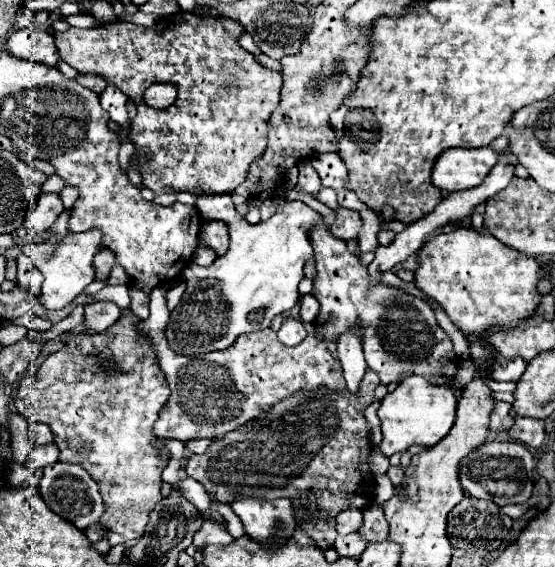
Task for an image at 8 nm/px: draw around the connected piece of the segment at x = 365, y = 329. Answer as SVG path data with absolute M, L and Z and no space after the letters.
M324 223L310 229L310 239L318 271L312 291L320 303L320 313L316 319L318 333L324 339L334 341L342 333L356 329L362 339L366 363L380 375L384 385L400 383L408 375L422 375L432 385L452 385L458 363L448 359L452 353L452 343L438 325L430 303L408 293L406 289L372 283L368 267L360 263L356 253L348 251L346 241L332 237Z

